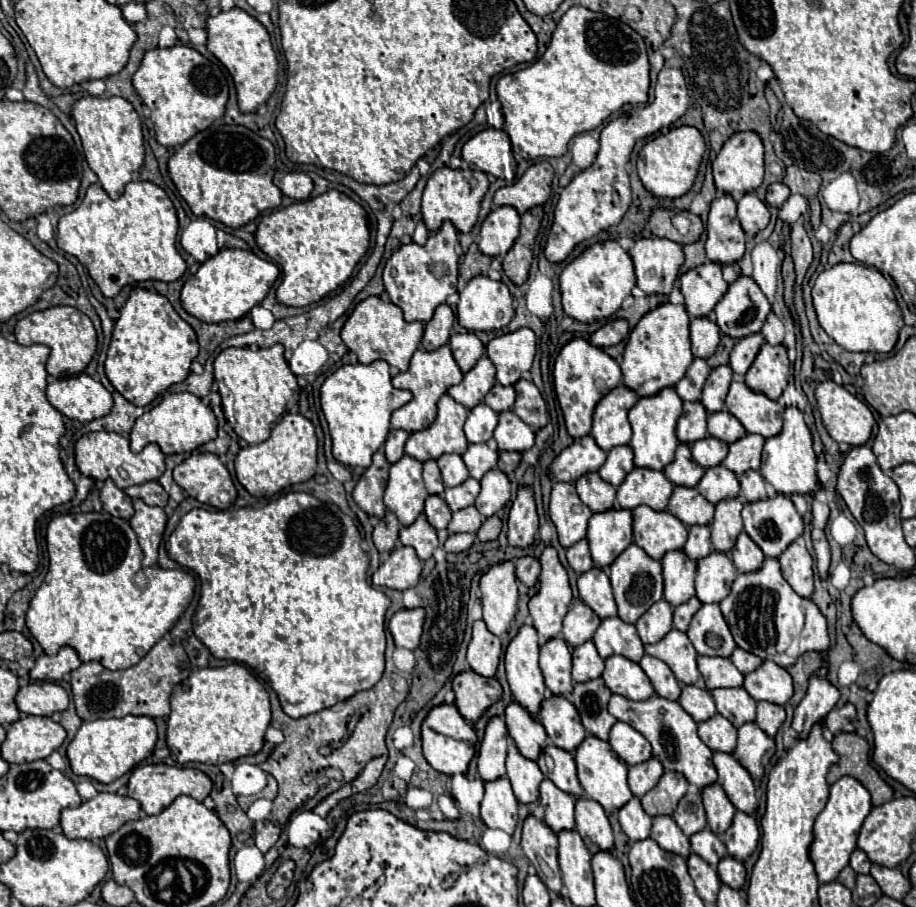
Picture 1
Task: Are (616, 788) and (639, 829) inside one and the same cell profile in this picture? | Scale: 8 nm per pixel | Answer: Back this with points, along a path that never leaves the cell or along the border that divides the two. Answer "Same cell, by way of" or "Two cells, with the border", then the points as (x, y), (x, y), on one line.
Two cells, with the border (617, 813), (620, 809), (622, 809), (624, 805), (626, 805), (628, 801), (631, 801), (633, 799), (633, 796)

